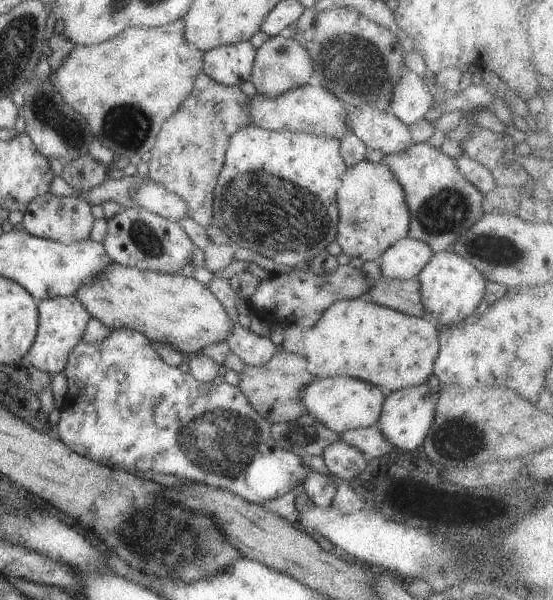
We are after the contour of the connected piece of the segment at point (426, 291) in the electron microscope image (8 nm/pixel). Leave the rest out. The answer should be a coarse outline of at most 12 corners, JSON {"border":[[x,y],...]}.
{"border":[[451,250],[417,278],[424,309],[463,324],[483,300],[480,270]]}

